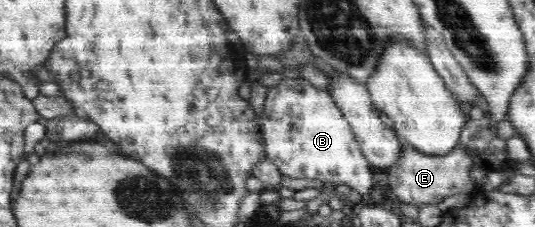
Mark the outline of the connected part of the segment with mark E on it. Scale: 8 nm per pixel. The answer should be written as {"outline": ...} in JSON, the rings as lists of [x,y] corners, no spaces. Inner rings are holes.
{"outline":[[[403,142],[399,159],[386,172],[389,195],[392,199],[409,205],[437,205],[447,196],[458,193],[471,194],[475,183],[471,180],[471,167],[475,161],[463,144],[457,144],[448,154],[435,156],[423,154]]]}

